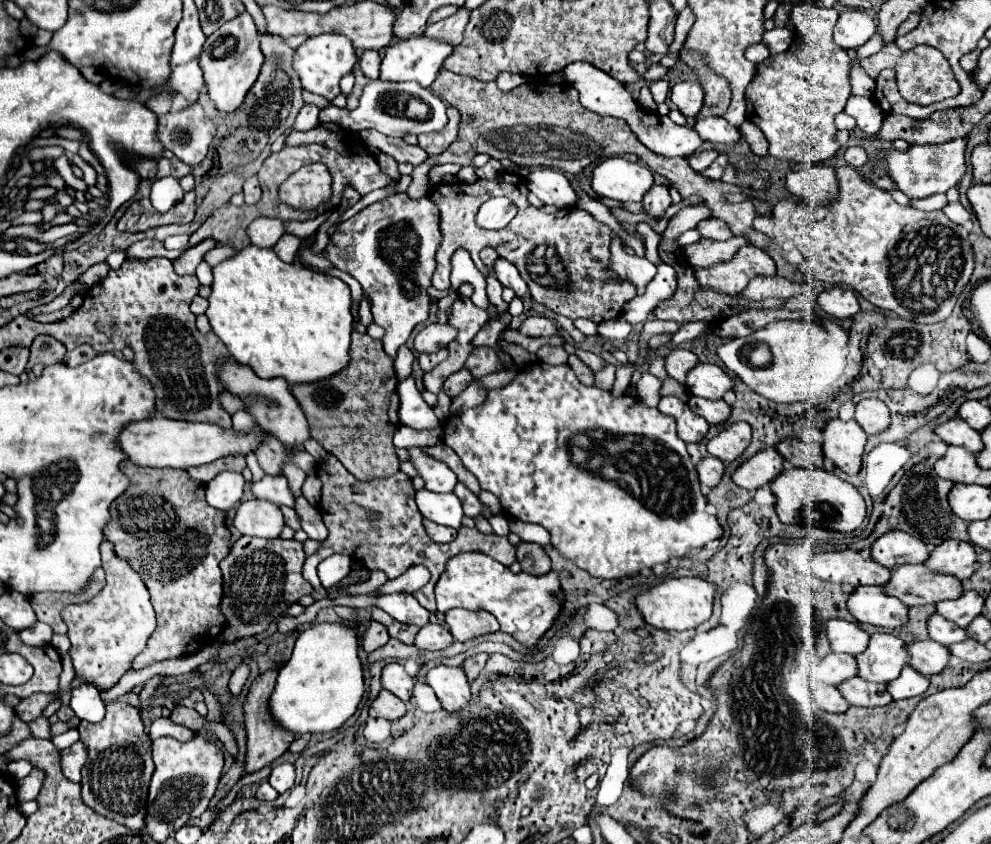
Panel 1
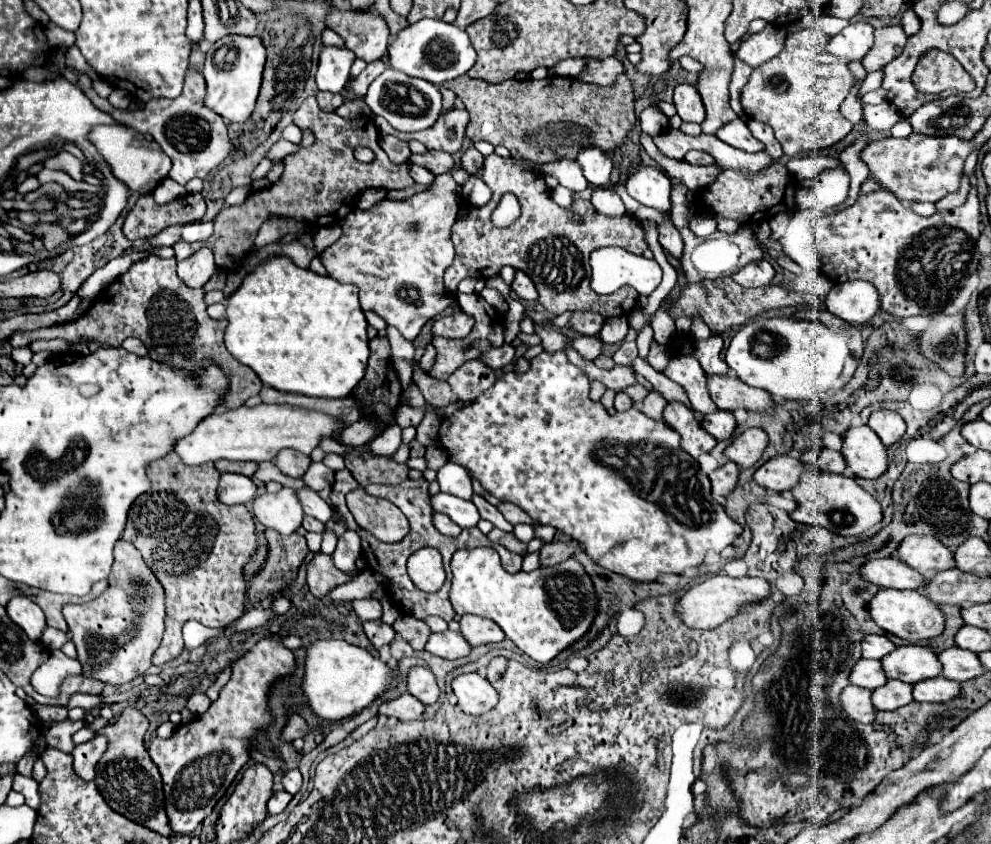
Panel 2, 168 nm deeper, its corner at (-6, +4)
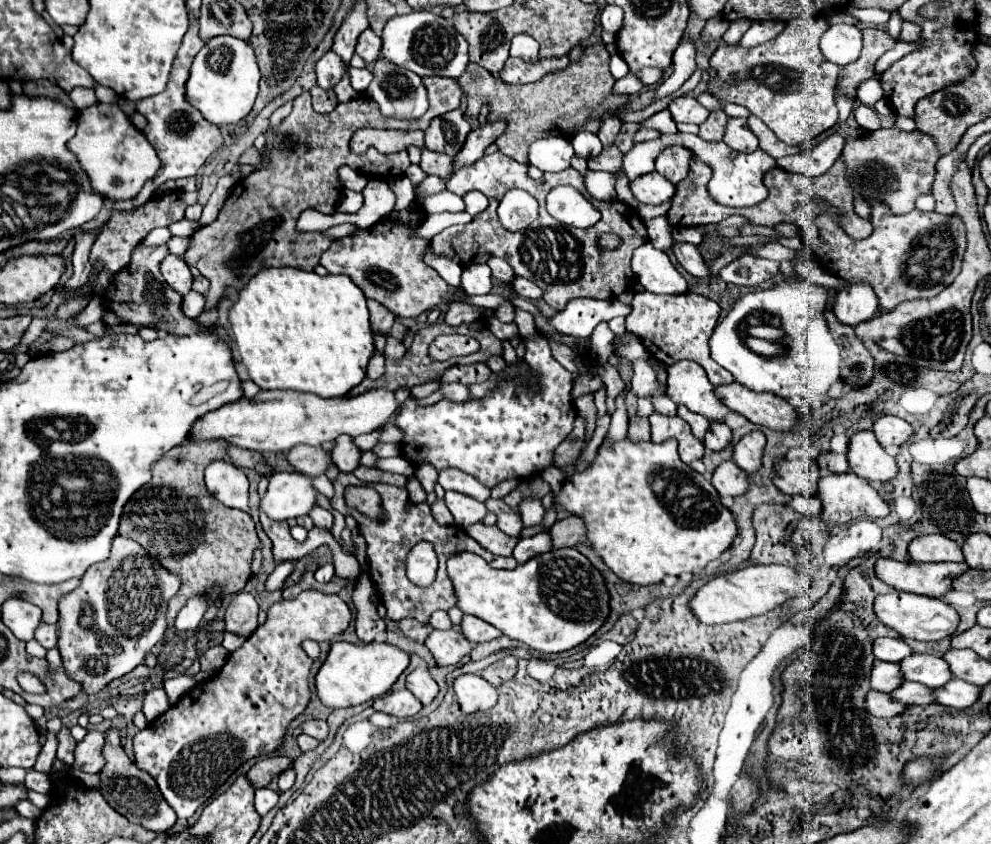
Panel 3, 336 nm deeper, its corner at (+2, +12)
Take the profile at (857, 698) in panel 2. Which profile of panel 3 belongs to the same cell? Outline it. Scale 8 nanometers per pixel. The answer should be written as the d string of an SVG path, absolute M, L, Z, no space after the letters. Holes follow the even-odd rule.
M878 691L868 693L866 707L876 717L896 717L896 715L902 715L906 711L906 705L902 705L896 699L892 699L892 695L878 693Z

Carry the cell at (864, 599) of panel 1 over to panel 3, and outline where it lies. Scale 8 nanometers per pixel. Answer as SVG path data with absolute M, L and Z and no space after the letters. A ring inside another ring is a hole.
M904 591L878 595L874 603L874 613L886 627L898 631L904 639L916 639L916 641L940 641L944 637L952 637L960 623L958 611L952 609L948 603Z

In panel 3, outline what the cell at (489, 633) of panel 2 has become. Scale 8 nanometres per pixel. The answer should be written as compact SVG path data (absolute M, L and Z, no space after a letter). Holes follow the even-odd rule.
M464 615L462 633L470 643L492 641L492 639L498 639L502 635L496 627L492 627L490 623L486 623L486 621L478 619L478 617L472 617L472 615Z

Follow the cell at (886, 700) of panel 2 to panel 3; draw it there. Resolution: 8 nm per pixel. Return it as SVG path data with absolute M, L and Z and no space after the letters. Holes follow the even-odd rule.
M906 681L900 689L896 689L892 693L892 697L898 699L900 703L906 703L906 705L932 705L932 703L936 703L932 689L922 683L914 683L914 681Z

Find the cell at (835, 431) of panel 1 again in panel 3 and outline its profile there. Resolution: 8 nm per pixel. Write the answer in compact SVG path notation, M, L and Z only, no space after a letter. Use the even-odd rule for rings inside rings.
M860 431L850 439L848 447L850 469L868 481L892 481L898 475L898 465L882 445L878 443L872 431Z

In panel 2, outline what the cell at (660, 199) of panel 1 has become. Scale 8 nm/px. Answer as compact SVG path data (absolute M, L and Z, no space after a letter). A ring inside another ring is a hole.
M664 213L662 217L664 217L664 219L656 223L656 227L658 227L658 241L660 241L660 245L662 245L672 257L680 259L680 257L682 257L682 239L680 239L676 227L672 225L672 221L666 219L666 213Z

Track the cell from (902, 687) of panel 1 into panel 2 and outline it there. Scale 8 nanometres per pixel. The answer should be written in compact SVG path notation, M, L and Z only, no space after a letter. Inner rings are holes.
M936 677L930 681L914 683L914 701L948 701L960 693L960 685L946 677Z

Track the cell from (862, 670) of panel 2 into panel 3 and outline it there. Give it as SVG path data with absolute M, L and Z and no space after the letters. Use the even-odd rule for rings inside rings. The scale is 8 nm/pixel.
M876 661L872 667L872 689L876 691L884 691L884 693L892 693L894 689L898 689L898 685L902 685L904 675L900 671L898 663L886 663L886 661Z

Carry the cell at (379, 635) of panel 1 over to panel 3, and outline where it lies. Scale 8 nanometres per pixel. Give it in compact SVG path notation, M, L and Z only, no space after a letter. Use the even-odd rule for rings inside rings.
M364 573L358 577L358 585L354 589L354 605L356 605L356 635L360 641L370 643L382 631L386 631L384 621L376 613L376 605L372 603L372 595L376 587L372 579Z

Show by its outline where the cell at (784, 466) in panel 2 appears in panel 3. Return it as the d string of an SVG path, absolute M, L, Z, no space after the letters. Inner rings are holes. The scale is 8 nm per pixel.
M782 459L778 461L778 467L776 467L774 485L778 485L778 489L786 495L816 497L818 479L820 479L820 469L816 461Z

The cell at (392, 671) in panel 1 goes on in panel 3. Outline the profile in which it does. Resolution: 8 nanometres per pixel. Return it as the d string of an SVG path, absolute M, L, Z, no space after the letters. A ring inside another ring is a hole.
M426 665L414 669L414 671L408 675L406 689L408 689L422 705L430 705L432 699L438 695L438 683L432 679L432 675L430 675L430 671L428 671Z

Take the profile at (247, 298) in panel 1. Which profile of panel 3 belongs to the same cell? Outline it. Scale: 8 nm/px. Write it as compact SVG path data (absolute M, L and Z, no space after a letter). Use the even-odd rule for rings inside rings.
M284 267L284 269L262 269L256 277L250 279L250 283L240 291L238 295L238 301L232 305L230 309L230 323L232 323L232 337L234 337L234 343L238 347L238 355L240 355L240 361L242 365L246 367L248 371L248 377L260 387L260 389L296 389L296 391L304 391L304 393L316 393L320 397L344 397L350 393L350 389L354 389L356 385L362 383L362 379L366 377L366 367L368 367L368 361L372 359L374 355L374 333L370 329L370 311L366 307L366 297L364 293L352 283L350 277L346 275L326 275L326 277L320 277L316 275L314 271L312 273L306 273L302 269L290 269L290 267Z

